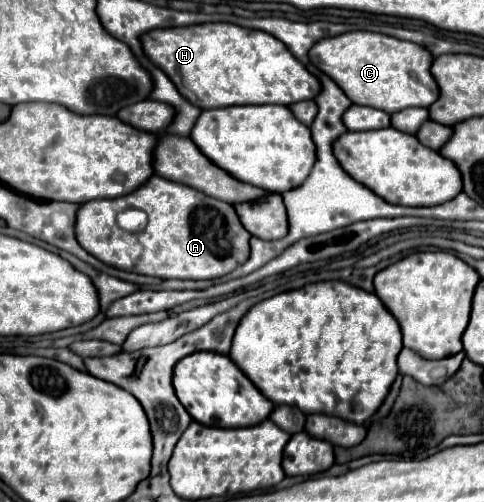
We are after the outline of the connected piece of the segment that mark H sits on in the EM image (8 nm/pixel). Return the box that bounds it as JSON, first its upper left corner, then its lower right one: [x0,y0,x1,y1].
[143,22,321,110]

